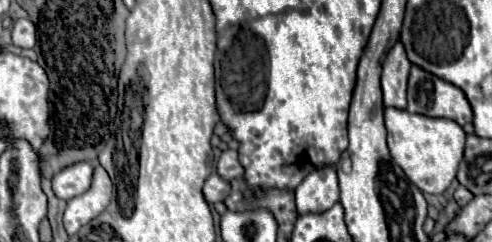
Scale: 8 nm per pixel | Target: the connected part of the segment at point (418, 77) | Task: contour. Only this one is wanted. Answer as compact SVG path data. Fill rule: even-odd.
M413 66L409 74L407 100L407 112L431 118L447 118L459 126L473 122L473 110L465 94L457 86L435 78L417 66Z

